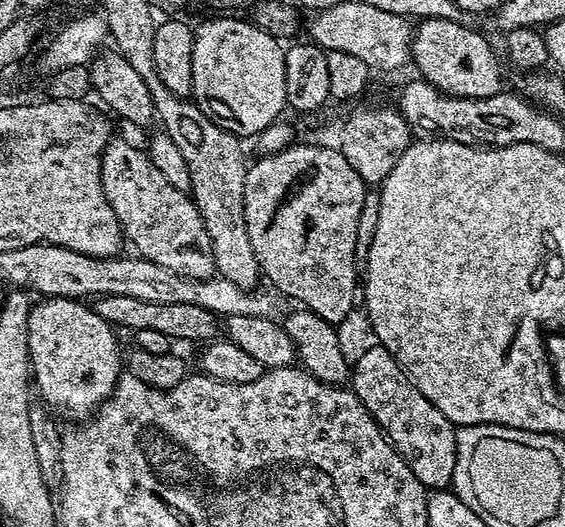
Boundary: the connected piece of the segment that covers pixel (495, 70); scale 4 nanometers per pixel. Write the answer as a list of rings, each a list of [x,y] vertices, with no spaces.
[[[425,19],[414,26],[410,60],[420,78],[450,97],[485,99],[504,88],[503,73],[491,45],[463,21]]]

